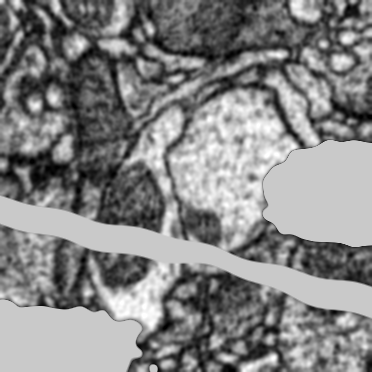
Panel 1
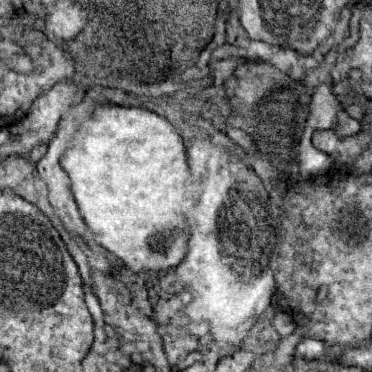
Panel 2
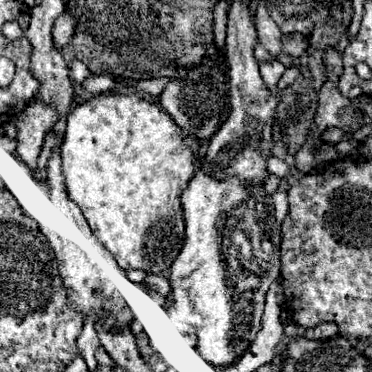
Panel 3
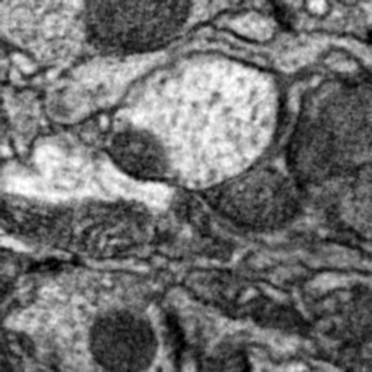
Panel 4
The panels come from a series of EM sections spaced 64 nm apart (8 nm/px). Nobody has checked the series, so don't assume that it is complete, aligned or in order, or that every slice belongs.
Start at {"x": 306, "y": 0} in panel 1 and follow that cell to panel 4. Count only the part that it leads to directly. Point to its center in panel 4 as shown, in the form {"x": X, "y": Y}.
{"x": 339, "y": 62}

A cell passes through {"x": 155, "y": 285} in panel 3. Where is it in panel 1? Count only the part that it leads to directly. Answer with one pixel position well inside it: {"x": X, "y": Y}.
{"x": 188, "y": 290}

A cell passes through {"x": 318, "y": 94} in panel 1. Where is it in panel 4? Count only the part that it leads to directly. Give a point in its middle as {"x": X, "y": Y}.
{"x": 258, "y": 25}

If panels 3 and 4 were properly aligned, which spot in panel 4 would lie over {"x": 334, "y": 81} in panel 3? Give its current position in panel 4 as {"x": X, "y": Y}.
{"x": 265, "y": 341}

